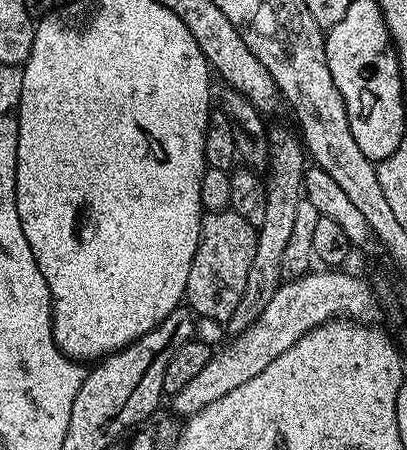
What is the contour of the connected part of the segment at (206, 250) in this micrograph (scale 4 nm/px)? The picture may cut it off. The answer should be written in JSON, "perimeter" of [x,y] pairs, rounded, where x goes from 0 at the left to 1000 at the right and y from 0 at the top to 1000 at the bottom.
{"perimeter":[[[570,467],[511,469],[489,496],[489,553],[474,564],[474,591],[464,591],[464,627],[455,676],[482,704],[555,716],[582,689],[592,653],[602,653],[602,624],[612,620],[612,591],[622,591],[622,564],[631,564],[631,507]]]}

